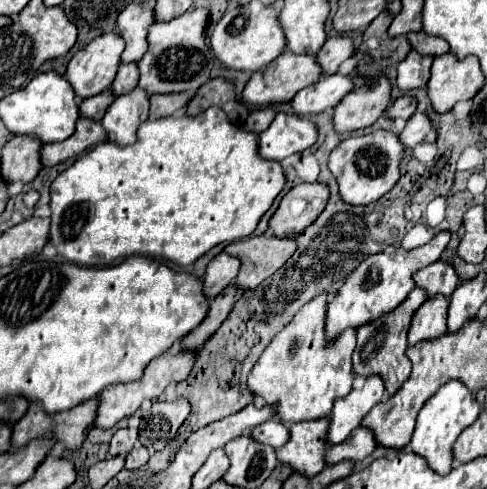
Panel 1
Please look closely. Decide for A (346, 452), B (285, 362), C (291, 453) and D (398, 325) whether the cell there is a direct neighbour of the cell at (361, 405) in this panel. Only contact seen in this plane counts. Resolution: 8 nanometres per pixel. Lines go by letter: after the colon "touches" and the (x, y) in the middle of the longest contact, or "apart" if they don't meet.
A: touches (347, 437)
B: touches (336, 400)
C: touches (328, 430)
D: touches (381, 378)

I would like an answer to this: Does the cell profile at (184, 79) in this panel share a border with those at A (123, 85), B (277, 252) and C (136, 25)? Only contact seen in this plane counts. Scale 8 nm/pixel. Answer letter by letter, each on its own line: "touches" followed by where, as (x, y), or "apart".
A: touches (138, 74)
B: apart
C: touches (147, 42)

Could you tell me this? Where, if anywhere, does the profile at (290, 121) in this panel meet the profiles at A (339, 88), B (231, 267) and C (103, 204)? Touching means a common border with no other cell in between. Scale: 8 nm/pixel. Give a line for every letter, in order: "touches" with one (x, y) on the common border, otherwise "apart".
A: touches (299, 115)
B: apart
C: touches (261, 156)

